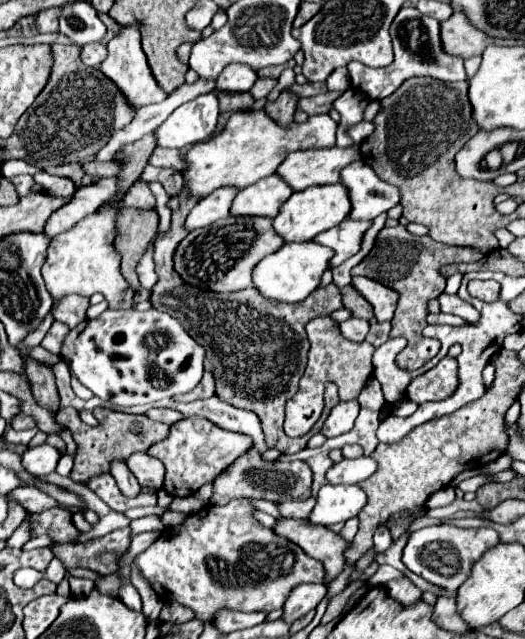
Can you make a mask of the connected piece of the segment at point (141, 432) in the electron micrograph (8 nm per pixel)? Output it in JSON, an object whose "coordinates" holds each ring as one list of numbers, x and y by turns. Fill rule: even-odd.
{"coordinates":[[73,407,59,409,57,415,55,415,59,425,65,425,65,427,71,429,73,439,77,443,75,465,73,465,73,471,71,471,69,477,73,481,79,481,79,483,87,483,89,477,109,471,109,465,111,465,113,459,127,459,129,455,133,455,137,451,147,451,153,443,165,439,167,433,169,433,169,425,151,421,145,415,127,415,127,413,119,413,119,411,113,411,113,409,101,409,101,407,97,407,93,411,93,415,99,421,97,427,85,425,79,419,79,411,73,409]]}

